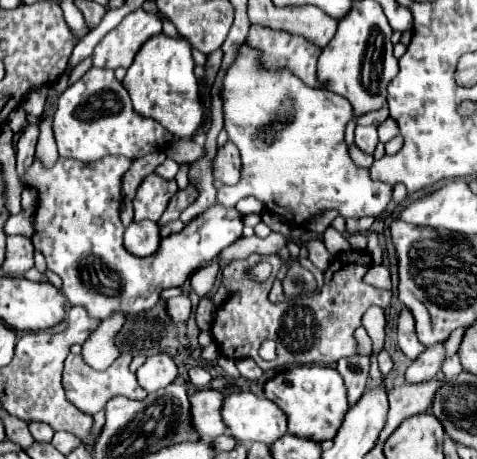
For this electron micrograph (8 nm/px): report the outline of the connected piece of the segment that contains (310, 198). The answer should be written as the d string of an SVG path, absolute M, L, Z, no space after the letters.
M244 45L224 77L222 99L228 139L234 141L242 155L242 181L240 185L220 187L217 190L217 201L220 203L233 207L242 197L252 195L260 199L268 211L284 217L290 225L296 227L302 227L310 217L330 209L336 209L344 219L378 217L390 203L392 185L374 181L368 169L354 165L348 155L344 129L346 123L354 117L354 109L348 99L326 89L310 89L302 85L298 77L290 77L290 73L282 73L282 77L274 77L274 73L262 73L262 69L254 65L254 53L250 53L250 49Z

